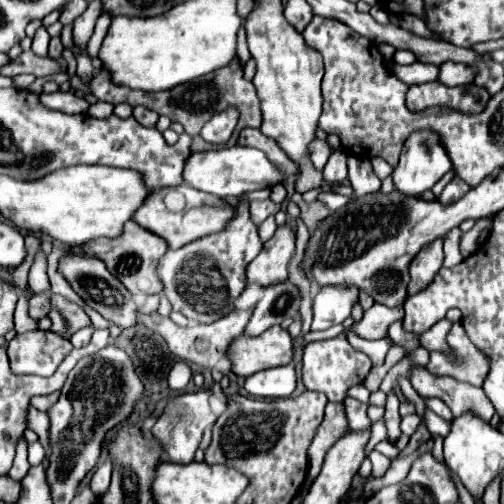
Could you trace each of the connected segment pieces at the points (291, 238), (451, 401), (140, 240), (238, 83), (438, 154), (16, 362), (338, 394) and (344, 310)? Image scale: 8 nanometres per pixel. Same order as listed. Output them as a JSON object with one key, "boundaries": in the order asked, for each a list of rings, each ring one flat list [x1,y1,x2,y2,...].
{"boundaries":[[[280,226,274,236,264,244,260,254,248,264,246,278,248,284,272,286,288,278,288,262,294,252,296,234,288,226]],[[422,366,412,368,410,382,422,398,436,396,436,398,444,400,450,406,454,418,470,412,470,414,482,418,484,422,490,422,494,416,494,408,492,408,490,400,484,396,482,388,452,380,448,376,432,376,432,374,424,372]],[[126,222,120,236,90,240,88,244,82,244,82,250,88,256,100,258,106,264,106,268,128,288,128,292,132,292,132,294,138,294,138,292,160,294,162,292,162,284,156,276,156,260,160,260,160,256,164,256,164,252,168,250,168,244,160,236,152,234,150,230,146,230,134,222]],[[234,58,228,66,218,68,218,70,202,76,200,80,192,80,192,82,186,82,186,84,178,84,176,88,170,88,170,90,164,90,164,92,150,92,150,94,148,92,136,92,136,90,130,90,130,88,116,88,114,84,108,84,108,76,104,76,104,72,96,72,94,78,92,78,92,84,90,84,90,92,98,100,104,100,104,102,110,102,110,104,130,102,134,106,138,106,138,104,150,106,156,114,168,116,172,122,180,122,184,126,186,134,190,134,192,138,200,136,202,126,216,112,222,112,222,110,234,106,240,112,240,120,238,120,238,126,234,130,234,138,230,138,230,142,226,146,236,144,242,128,260,128,260,100,256,96,254,84,244,78,242,64,240,64,238,58]],[[418,130,418,132,412,132,404,142,400,162,394,168,392,178,394,178,394,186,406,196,420,196,424,190,430,190,448,170,452,170,452,160,440,136,434,130]],[[34,330,10,340,8,358,12,372,52,376,52,372,60,366,60,360,64,360,70,350,70,340,64,340,54,332]],[[344,334,330,338,330,340,320,340,320,342,310,342,304,350,304,368,302,368,302,380,306,390,316,390,324,392,330,402,344,402,348,388,362,384,366,374,370,372,372,362,366,354,356,352,350,342,346,340]],[[322,288,314,298,314,320,312,330,326,330,334,324,342,324,352,306,358,300,358,292,352,288]]]}

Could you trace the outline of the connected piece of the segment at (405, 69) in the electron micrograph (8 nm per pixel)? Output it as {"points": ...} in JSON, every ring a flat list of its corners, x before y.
{"points":[[414,62,410,66,398,66,394,64,392,66,392,72,404,80,406,84,422,84,422,82,432,82,432,80,438,80,438,72,440,72,440,66,434,66,434,64,422,64,422,62]]}

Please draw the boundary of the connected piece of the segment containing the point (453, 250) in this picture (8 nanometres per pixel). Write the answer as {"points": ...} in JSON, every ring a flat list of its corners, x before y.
{"points":[[454,228,454,230,444,238,444,254,446,254,444,266,446,266,446,268,452,268,452,266,456,266,456,264,460,264,460,262,464,260,462,254,460,254,460,248,458,248,460,236,462,236,462,232,460,232,458,228]]}

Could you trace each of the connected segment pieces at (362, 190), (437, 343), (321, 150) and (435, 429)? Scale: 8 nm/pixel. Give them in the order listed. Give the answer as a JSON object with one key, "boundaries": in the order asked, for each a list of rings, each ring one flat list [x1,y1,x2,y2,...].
{"boundaries":[[[352,154,348,156,348,180,356,196,378,192,382,186,382,180,374,174,370,162,362,156,352,156]],[[446,318,440,320,440,322,436,322,434,328,426,330,426,332,420,336,420,344,422,344,426,350,438,350,438,352,448,354,450,348,448,348,448,344,446,344,446,334,450,332,450,328,452,328,452,322,446,320]],[[314,140,312,142,312,148,310,148,310,160,314,164,316,170,322,170,324,164,328,162,328,156,330,156,330,146,326,140]],[[426,410,426,416,424,416,424,420,426,420,426,426,428,426,428,430,432,432,432,434,436,434,436,436,446,436,448,432,450,432,450,420,442,420,440,416,436,416,432,410]]]}

